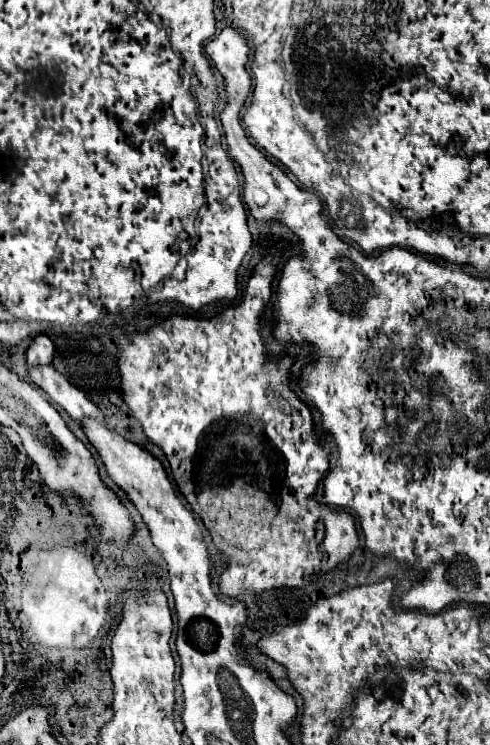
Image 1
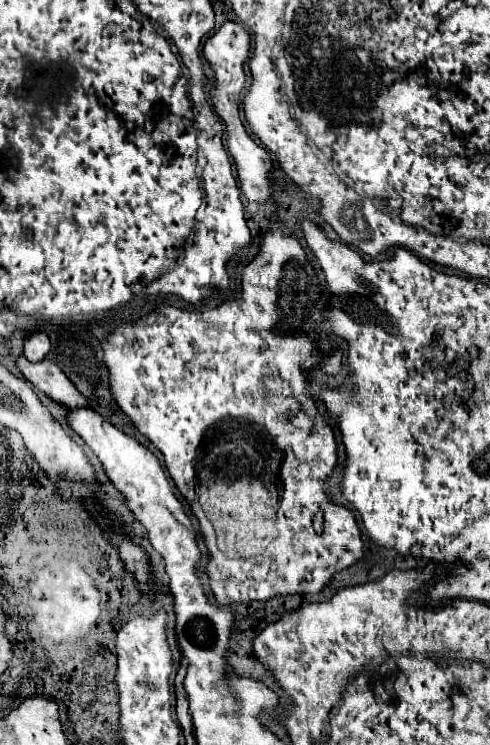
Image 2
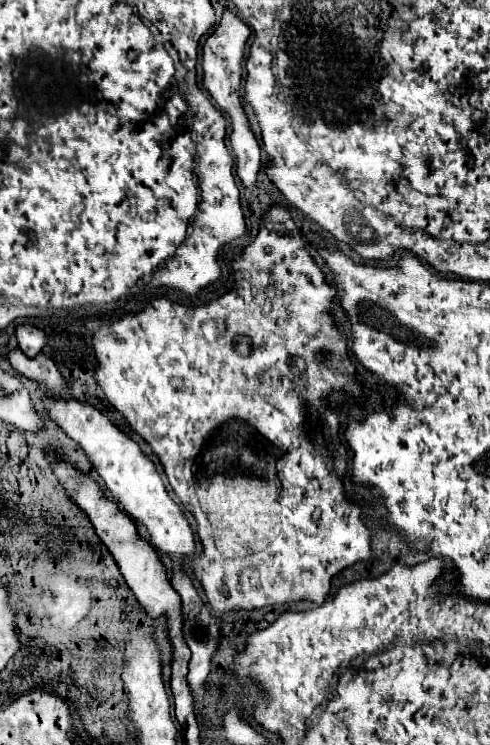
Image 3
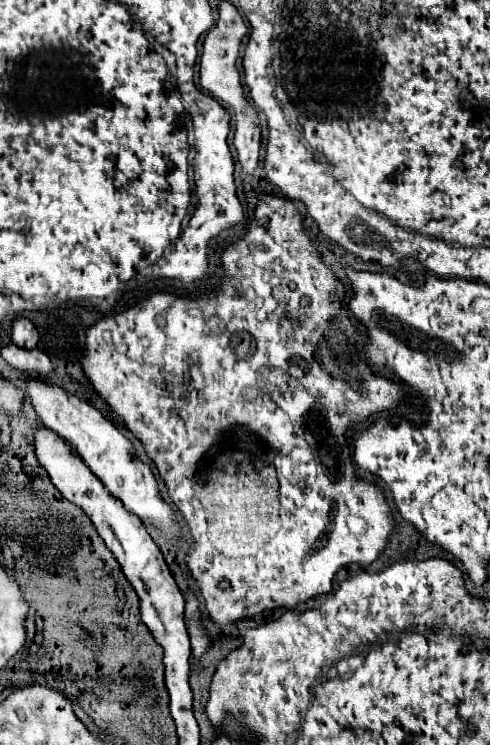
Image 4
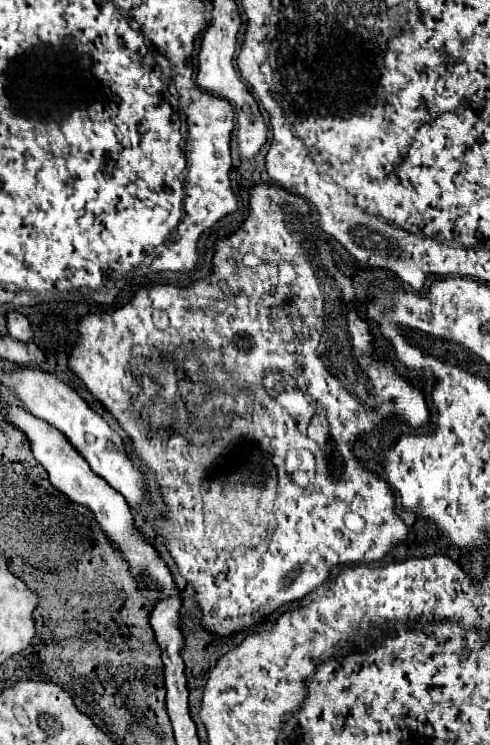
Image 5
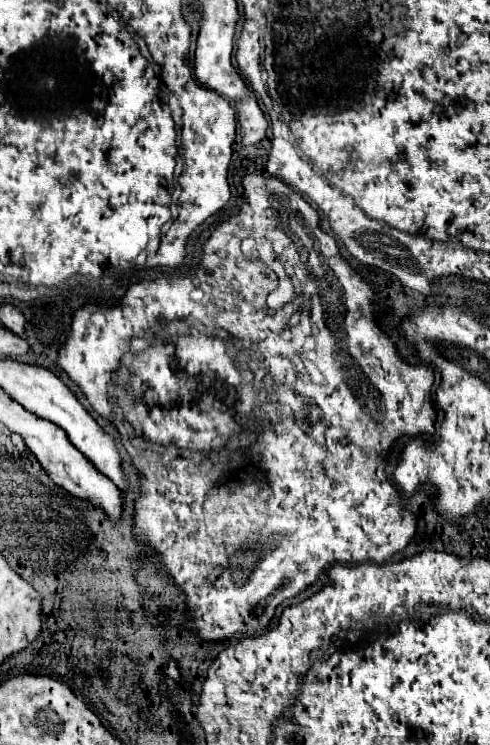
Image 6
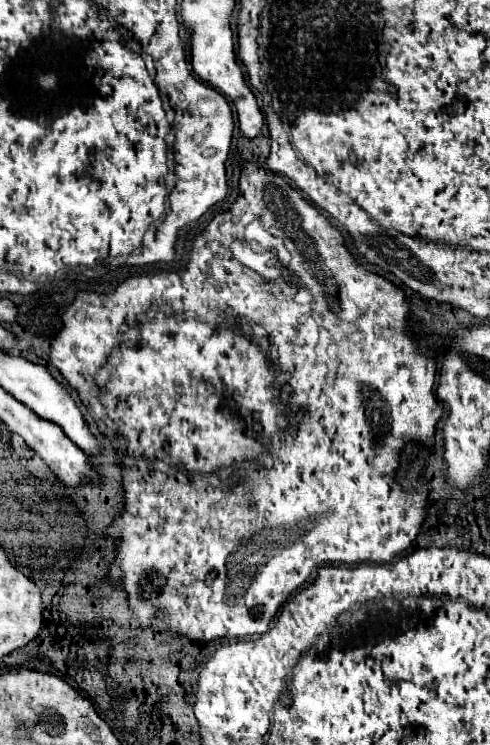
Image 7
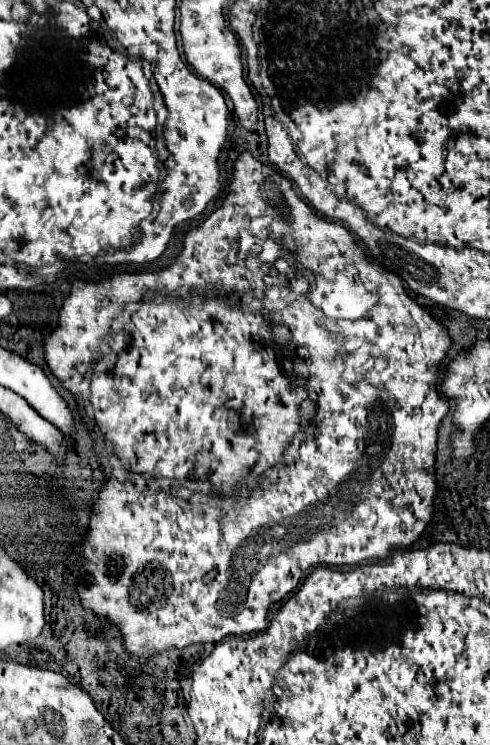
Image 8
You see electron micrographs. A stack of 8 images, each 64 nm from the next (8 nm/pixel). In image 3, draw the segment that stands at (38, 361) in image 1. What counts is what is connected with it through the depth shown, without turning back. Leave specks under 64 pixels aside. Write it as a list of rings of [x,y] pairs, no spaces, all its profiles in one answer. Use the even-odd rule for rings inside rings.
[[[20,324],[16,328],[16,340],[18,340],[18,348],[26,354],[26,356],[36,356],[42,352],[44,346],[44,332],[38,330],[32,324]]]

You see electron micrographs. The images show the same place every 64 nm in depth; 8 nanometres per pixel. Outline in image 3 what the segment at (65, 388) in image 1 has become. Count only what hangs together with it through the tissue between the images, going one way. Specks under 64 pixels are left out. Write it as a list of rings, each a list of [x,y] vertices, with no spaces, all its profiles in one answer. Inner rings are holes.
[[[12,350],[12,352],[8,352],[8,362],[18,374],[24,374],[30,380],[44,382],[52,394],[60,394],[62,392],[64,380],[60,376],[56,364],[48,356],[40,354],[40,356],[28,358],[28,356],[24,356],[24,352]]]

